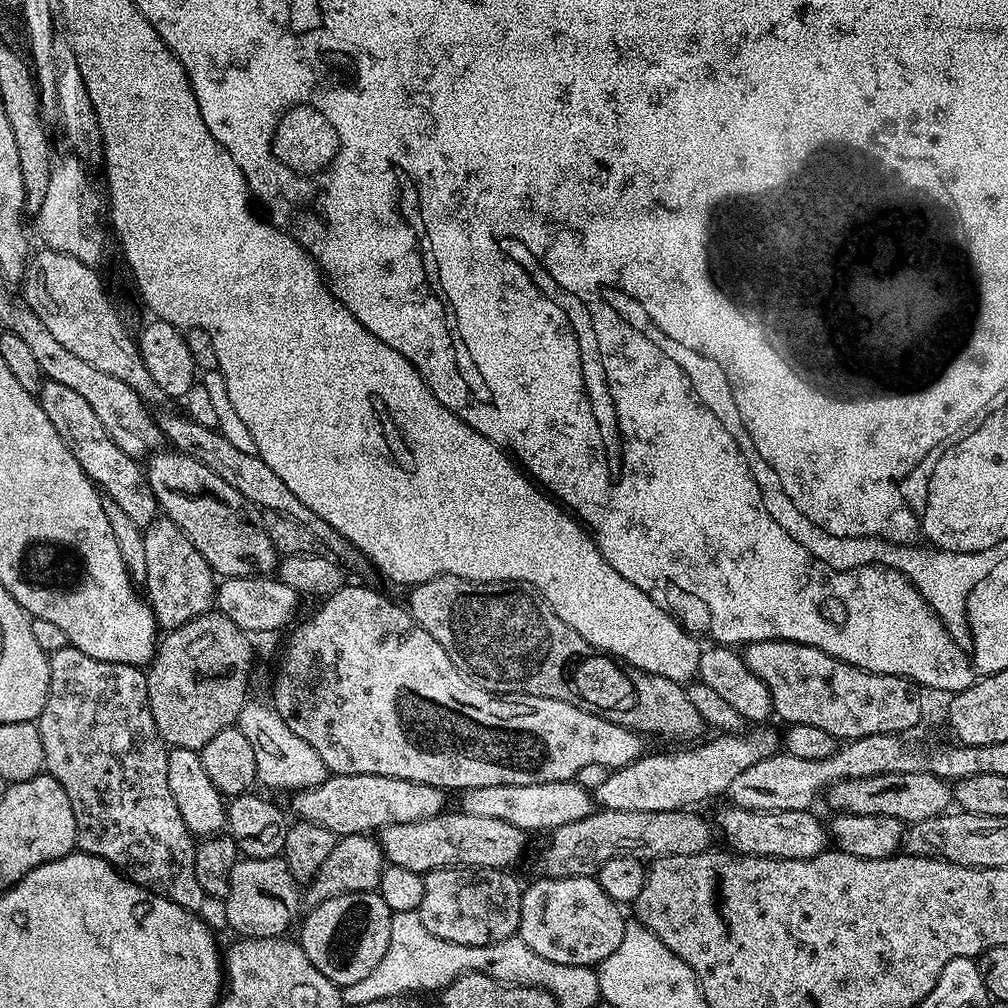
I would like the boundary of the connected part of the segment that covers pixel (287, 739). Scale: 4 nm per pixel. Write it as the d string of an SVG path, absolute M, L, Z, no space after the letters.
M255 698L249 699L242 706L236 724L246 734L250 746L254 750L254 766L256 779L268 788L281 788L287 794L304 791L305 788L316 788L327 780L330 773L326 762L318 758L318 750L310 746L310 742L302 742L286 722L282 722L282 714L272 707L271 703L259 704Z

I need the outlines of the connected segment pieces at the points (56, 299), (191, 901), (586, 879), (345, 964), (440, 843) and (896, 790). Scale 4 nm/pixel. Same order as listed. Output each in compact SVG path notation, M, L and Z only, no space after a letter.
M44 248L37 256L35 253L31 257L24 273L22 299L34 310L34 314L38 314L42 326L46 326L46 330L50 330L50 334L54 334L54 338L58 338L58 342L62 342L62 346L70 350L70 354L75 354L77 358L84 359L89 366L110 374L110 378L118 378L118 382L126 382L126 386L130 386L130 390L134 390L134 394L138 394L145 404L154 408L156 406L155 409L158 410L171 409L174 404L173 397L168 396L166 390L162 390L162 386L154 382L154 378L150 378L150 370L146 370L146 362L142 362L139 343L134 339L133 333L131 336L124 329L124 324L120 321L120 316L116 313L116 308L112 305L112 300L108 297L108 292L96 272L99 271L93 265L78 262L78 258L70 258L70 254Z
M71 646L51 653L47 657L46 667L50 670L50 686L44 697L44 709L38 721L42 750L44 751L43 771L55 778L62 786L62 790L66 790L66 798L70 798L76 819L76 848L91 856L102 858L106 863L112 865L117 872L124 873L129 880L134 881L138 886L166 898L186 910L198 913L205 894L202 886L198 886L198 878L194 874L197 841L188 831L186 822L182 822L182 814L178 814L178 806L174 806L174 794L170 794L170 782L166 782L166 762L168 761L169 749L158 734L154 714L150 710L148 677L145 669L134 664L102 662L98 658L90 658L90 654Z
M575 876L574 878L543 878L533 879L533 884L523 889L520 898L520 926L518 934L534 954L542 954L550 962L558 962L566 966L599 966L614 950L618 950L618 942L622 942L622 934L626 917L623 916L621 905L615 904L602 890L596 876Z
M379 891L351 892L330 898L326 902L315 905L312 912L304 920L300 928L298 943L303 948L306 958L326 978L330 978L337 986L353 984L366 978L382 954L386 954L386 946L390 946L391 910L382 902Z
M445 810L434 818L398 822L379 829L378 839L388 864L406 866L406 870L423 874L439 868L511 869L530 836L518 826L510 826L510 822L498 822L498 818L478 818L478 814Z
M907 772L906 774L874 774L870 778L850 778L832 785L826 793L833 813L870 814L898 818L905 825L917 824L926 818L942 816L953 807L949 781L929 772Z

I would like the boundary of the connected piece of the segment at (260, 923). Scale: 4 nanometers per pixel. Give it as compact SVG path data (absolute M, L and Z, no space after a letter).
M280 856L253 860L240 858L230 874L230 894L223 903L229 918L228 927L232 932L236 931L237 937L284 936L288 923L295 918L296 911L302 908L302 888L292 876L288 863Z

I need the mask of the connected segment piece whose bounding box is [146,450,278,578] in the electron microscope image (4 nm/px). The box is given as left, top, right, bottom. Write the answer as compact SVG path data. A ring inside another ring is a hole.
M161 450L147 457L146 475L150 490L156 496L159 511L167 519L174 521L186 534L186 538L190 538L190 542L194 542L198 554L206 558L217 577L266 576L277 571L278 553L264 529L261 509L242 498L242 494L238 494L234 486L222 482L222 478L218 478L214 470L209 470L207 466L202 466L202 462L178 451Z

